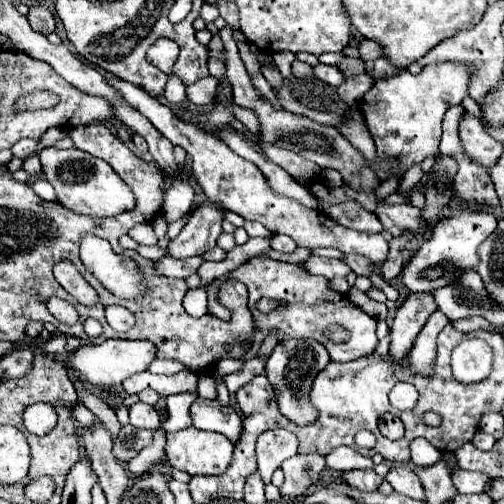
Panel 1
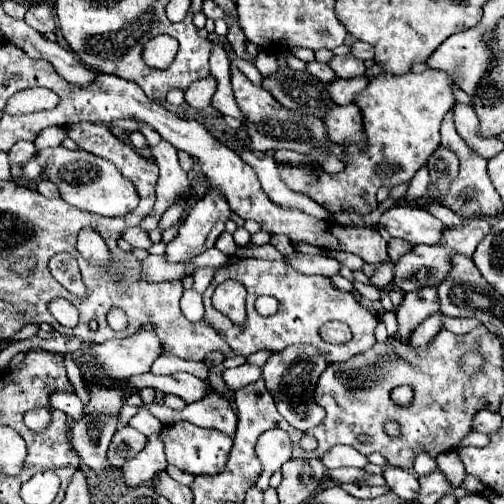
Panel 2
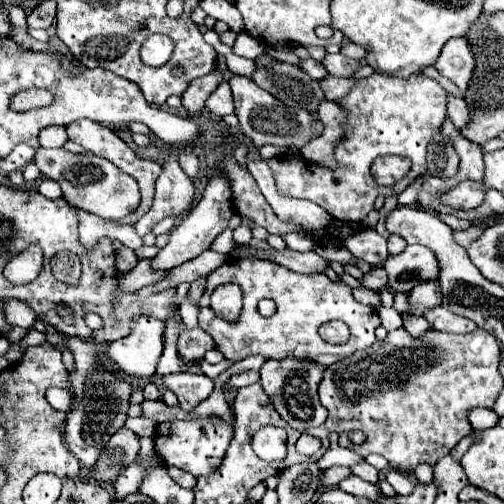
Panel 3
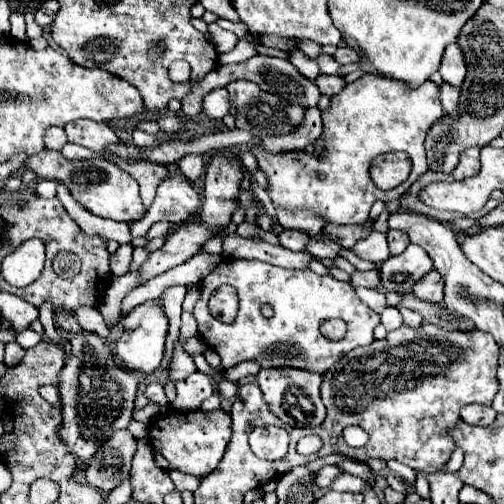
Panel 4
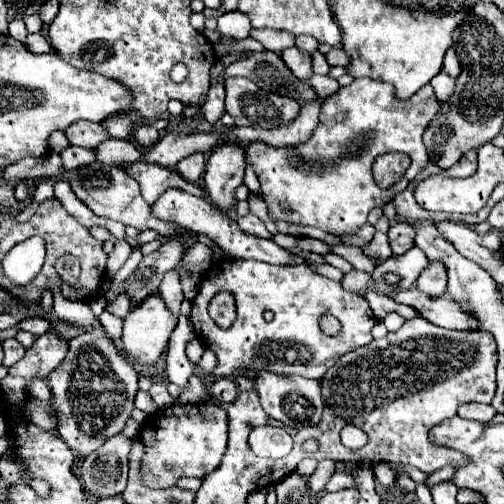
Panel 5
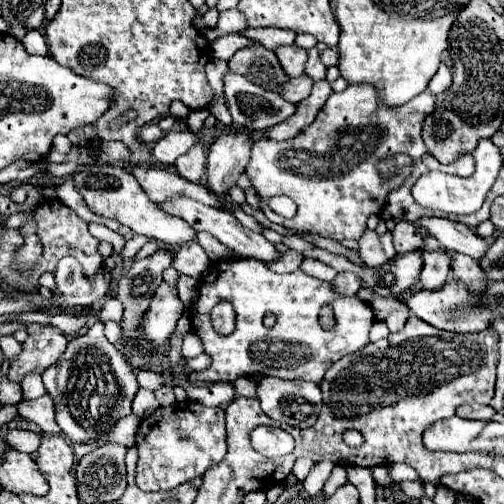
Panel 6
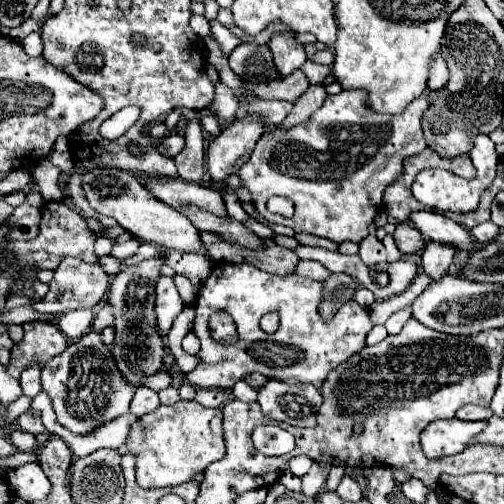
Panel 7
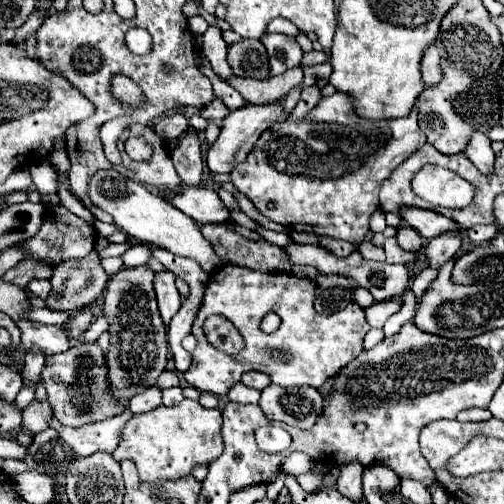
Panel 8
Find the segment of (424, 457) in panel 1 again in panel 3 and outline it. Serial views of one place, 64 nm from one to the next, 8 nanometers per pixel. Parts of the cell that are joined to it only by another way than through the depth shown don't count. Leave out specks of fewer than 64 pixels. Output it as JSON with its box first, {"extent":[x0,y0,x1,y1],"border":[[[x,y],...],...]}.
{"extent":[414,464,432,484],"border":[[[420,464],[420,466],[414,470],[414,476],[416,476],[418,484],[430,484],[430,482],[432,482],[432,466]]]}

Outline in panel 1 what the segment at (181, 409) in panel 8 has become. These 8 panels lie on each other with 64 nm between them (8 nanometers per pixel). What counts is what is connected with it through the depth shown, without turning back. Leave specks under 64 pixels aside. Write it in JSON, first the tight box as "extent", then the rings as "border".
{"extent":[166,426,234,476],"border":[[[194,426],[166,434],[166,460],[168,460],[168,464],[172,468],[188,472],[190,476],[224,472],[228,468],[228,464],[232,462],[232,450],[234,450],[234,444],[226,436],[220,436],[218,432],[204,432]]]}

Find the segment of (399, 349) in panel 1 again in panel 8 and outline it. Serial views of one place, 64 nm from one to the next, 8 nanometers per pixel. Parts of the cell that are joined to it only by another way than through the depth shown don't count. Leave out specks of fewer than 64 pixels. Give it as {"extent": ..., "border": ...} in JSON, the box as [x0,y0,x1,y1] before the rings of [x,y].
{"extent":[426,226,462,268],"border":[[[456,226],[456,232],[446,232],[444,236],[436,236],[430,240],[426,248],[426,264],[440,268],[446,260],[456,256],[462,246],[462,230]]]}

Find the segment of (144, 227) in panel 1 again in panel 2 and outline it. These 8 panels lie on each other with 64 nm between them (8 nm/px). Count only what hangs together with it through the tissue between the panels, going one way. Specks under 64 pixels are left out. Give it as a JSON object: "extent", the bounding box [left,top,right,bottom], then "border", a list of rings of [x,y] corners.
{"extent":[122,226,152,248],"border":[[[134,226],[134,228],[130,228],[130,230],[124,230],[124,232],[122,232],[122,238],[124,238],[128,244],[134,244],[134,248],[150,248],[150,246],[152,246],[148,234],[142,232],[138,226]]]}

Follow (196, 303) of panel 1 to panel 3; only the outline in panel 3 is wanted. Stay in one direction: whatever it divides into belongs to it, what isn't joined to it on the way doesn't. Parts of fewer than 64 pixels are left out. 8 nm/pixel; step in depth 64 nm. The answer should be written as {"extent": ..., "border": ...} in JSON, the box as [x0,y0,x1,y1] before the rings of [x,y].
{"extent":[180,298,198,328],"border":[[[184,298],[184,302],[180,304],[180,316],[186,328],[196,328],[198,326],[198,306],[192,304],[188,298]]]}

